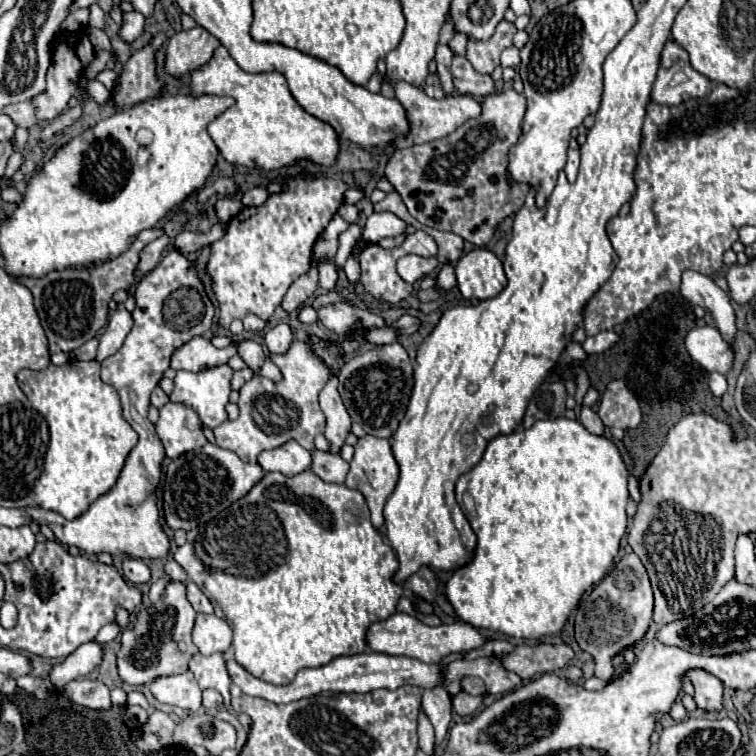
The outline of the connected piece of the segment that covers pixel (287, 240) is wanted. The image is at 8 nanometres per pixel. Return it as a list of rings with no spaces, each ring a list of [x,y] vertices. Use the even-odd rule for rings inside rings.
[[[297,180],[289,182],[289,188],[279,194],[271,194],[269,200],[259,208],[245,208],[241,210],[227,228],[227,234],[211,244],[211,260],[209,260],[209,274],[213,276],[213,290],[219,300],[219,324],[229,328],[235,318],[245,318],[247,314],[257,314],[261,320],[269,320],[273,310],[281,304],[283,294],[297,280],[301,274],[309,270],[311,264],[311,250],[317,242],[319,234],[325,230],[333,214],[343,202],[343,192],[347,186],[339,180]]]

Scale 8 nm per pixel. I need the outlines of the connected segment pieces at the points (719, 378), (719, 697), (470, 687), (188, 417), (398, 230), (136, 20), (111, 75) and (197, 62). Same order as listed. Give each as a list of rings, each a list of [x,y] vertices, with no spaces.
[[[713,372],[713,374],[709,376],[709,388],[711,388],[711,392],[713,392],[715,396],[721,398],[721,396],[727,392],[727,380],[725,380],[725,376]]]
[[[691,670],[687,674],[695,686],[695,702],[705,712],[719,712],[723,708],[723,684],[719,678],[705,670]]]
[[[465,678],[463,680],[463,690],[469,694],[483,694],[485,692],[485,684],[481,678]]]
[[[167,402],[159,410],[159,420],[155,424],[155,430],[165,446],[167,458],[177,458],[183,452],[207,444],[199,416],[183,404]]]
[[[373,212],[367,218],[367,224],[363,228],[363,240],[375,244],[381,238],[403,234],[405,228],[407,228],[407,224],[403,220],[399,220],[395,214],[391,214],[391,212],[381,212],[381,214]]]
[[[137,10],[133,12],[123,12],[123,26],[121,26],[121,36],[125,42],[133,42],[141,32],[143,32],[145,16]]]
[[[101,70],[101,72],[97,72],[97,76],[95,76],[95,78],[97,78],[99,82],[103,82],[107,90],[113,90],[113,88],[115,88],[115,84],[117,84],[119,74],[117,74],[115,70]]]
[[[199,26],[189,32],[179,32],[167,42],[163,72],[173,78],[189,76],[213,58],[217,46],[219,40]]]

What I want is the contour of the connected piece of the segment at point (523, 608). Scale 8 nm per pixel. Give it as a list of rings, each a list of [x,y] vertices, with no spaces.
[[[563,416],[555,418],[555,420],[537,420],[527,430],[521,428],[521,430],[515,430],[513,434],[499,434],[493,440],[489,440],[483,458],[467,474],[463,474],[455,486],[455,493],[457,493],[455,497],[463,510],[463,492],[465,490],[469,490],[475,500],[475,514],[467,514],[467,520],[471,522],[471,526],[477,534],[477,550],[475,550],[473,560],[467,566],[453,572],[453,576],[445,584],[445,594],[447,594],[449,602],[453,604],[457,616],[475,628],[495,630],[495,632],[501,632],[501,634],[507,634],[507,636],[519,638],[519,640],[533,640],[539,636],[561,632],[563,624],[567,622],[571,610],[579,604],[585,590],[599,584],[605,578],[609,566],[613,564],[613,558],[619,552],[619,542],[627,528],[627,514],[625,514],[625,506],[629,500],[627,478],[629,478],[629,470],[627,470],[621,450],[609,438],[589,432],[579,420],[569,420]]]

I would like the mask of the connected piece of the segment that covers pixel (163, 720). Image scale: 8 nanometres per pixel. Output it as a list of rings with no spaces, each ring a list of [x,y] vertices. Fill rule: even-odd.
[[[155,710],[155,712],[147,718],[147,722],[143,724],[143,732],[147,732],[147,734],[155,734],[155,736],[159,738],[159,742],[161,742],[163,748],[175,744],[175,740],[173,740],[175,724],[173,724],[171,716],[165,714],[165,712]]]

